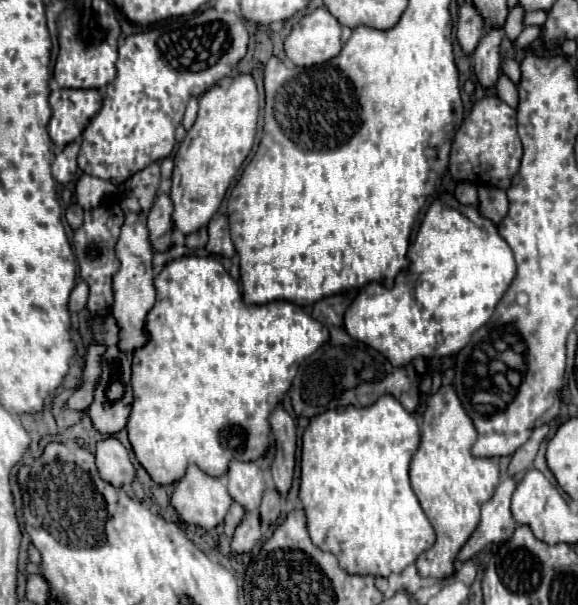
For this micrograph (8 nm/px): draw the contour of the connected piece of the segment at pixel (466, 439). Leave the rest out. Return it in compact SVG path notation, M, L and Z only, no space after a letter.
M442 386L434 396L430 396L430 400L426 404L426 412L422 416L422 442L420 442L418 452L412 458L412 464L410 464L412 490L418 496L418 502L424 510L424 514L428 516L430 524L436 530L436 544L416 560L416 568L418 568L420 578L442 580L442 578L448 578L456 572L456 556L462 550L462 546L468 542L472 532L476 530L476 526L480 522L482 504L492 498L492 494L500 482L498 464L494 460L472 456L470 450L472 450L474 442L476 442L476 428L474 428L472 420L468 418L468 414L464 412L454 388Z

